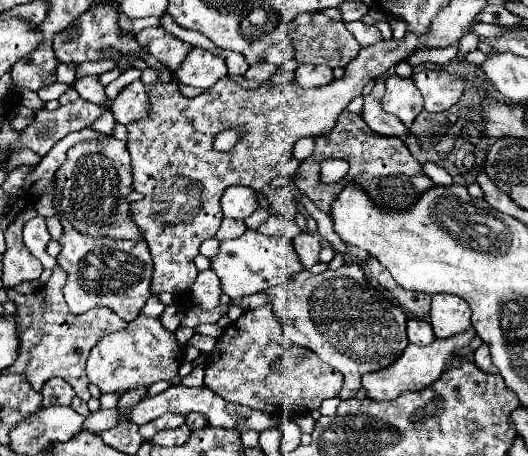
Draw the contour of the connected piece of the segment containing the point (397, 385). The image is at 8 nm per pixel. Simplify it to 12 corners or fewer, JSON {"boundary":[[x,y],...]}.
{"boundary":[[475,329],[431,345],[409,345],[361,383],[373,401],[393,401],[437,381],[449,355]]}

